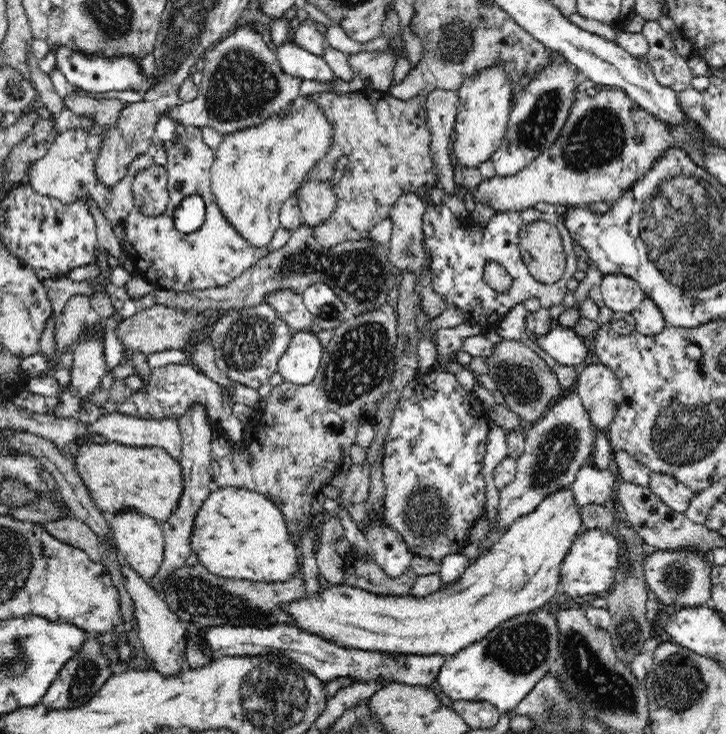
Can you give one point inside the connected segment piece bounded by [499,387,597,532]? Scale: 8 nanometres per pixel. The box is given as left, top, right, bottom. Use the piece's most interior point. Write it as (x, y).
(558, 444)

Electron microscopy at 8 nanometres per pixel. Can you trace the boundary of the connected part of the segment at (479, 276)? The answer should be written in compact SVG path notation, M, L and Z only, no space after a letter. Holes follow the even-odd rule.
M431 204L425 208L423 216L423 230L425 242L431 262L433 289L449 302L450 306L458 306L467 313L468 319L478 321L482 325L494 324L504 318L505 314L518 302L536 297L542 306L550 309L560 306L566 296L568 280L574 278L578 272L578 256L574 251L574 241L564 225L564 220L558 215L542 213L534 208L522 212L494 213L486 228L478 228L472 224L472 229L465 228L465 220L458 220L451 213L446 204ZM545 221L556 226L563 248L567 254L567 266L560 280L552 284L538 282L523 262L520 254L519 235L525 225ZM489 260L496 261L504 266L512 277L512 284L504 292L496 292L483 279L484 265Z

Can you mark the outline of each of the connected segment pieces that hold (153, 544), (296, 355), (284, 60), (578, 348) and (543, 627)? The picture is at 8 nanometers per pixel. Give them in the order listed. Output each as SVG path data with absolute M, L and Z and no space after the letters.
M120 510L111 515L112 532L122 561L144 581L155 578L164 561L165 540L161 523L147 514L134 510Z
M294 331L288 350L278 362L278 372L291 383L310 384L319 372L323 352L315 331Z
M284 42L277 46L275 55L286 74L301 80L316 81L322 84L331 84L331 82L337 81L337 77L333 76L331 68L323 57L314 56L293 42Z
M552 324L546 334L535 336L538 348L552 356L558 364L579 368L589 361L593 342L594 336L583 343L572 328L564 328L559 324Z
M542 608L509 618L480 641L447 656L435 681L442 694L453 702L490 703L498 711L514 714L536 680L554 668L559 657L559 635L556 616Z

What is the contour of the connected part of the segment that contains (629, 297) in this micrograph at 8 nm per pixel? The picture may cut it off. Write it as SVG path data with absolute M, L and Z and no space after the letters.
M620 274L603 275L600 285L602 300L605 306L616 312L631 312L638 308L645 292L633 278Z

